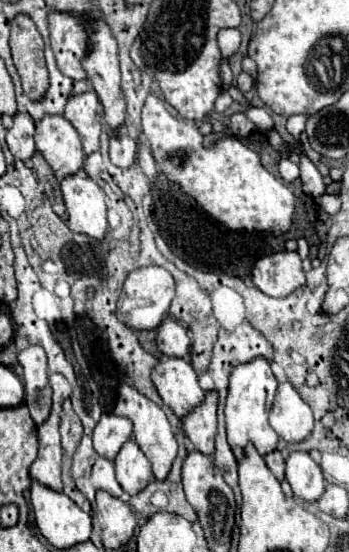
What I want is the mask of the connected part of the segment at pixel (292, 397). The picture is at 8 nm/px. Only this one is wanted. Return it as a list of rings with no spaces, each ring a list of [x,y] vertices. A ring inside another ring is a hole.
[[[283,381],[277,387],[269,423],[277,435],[289,443],[299,443],[313,431],[311,407],[301,399],[289,381]]]

